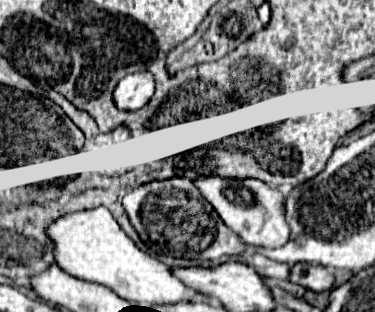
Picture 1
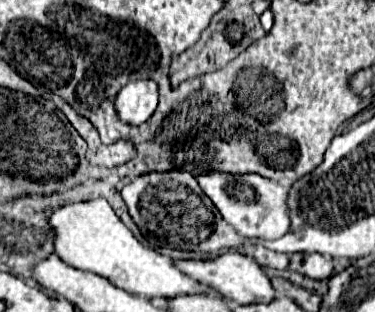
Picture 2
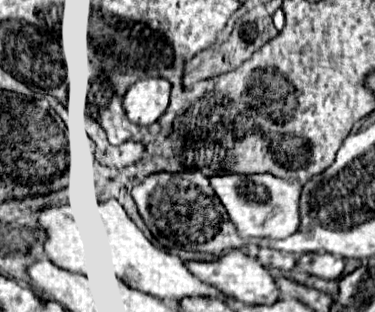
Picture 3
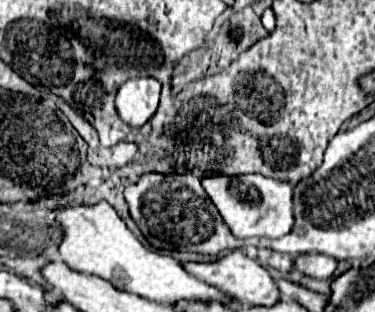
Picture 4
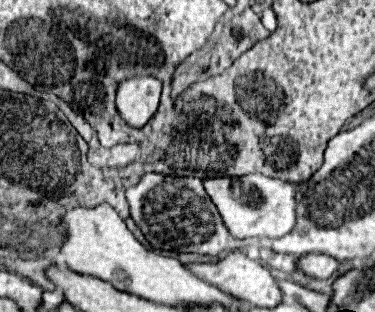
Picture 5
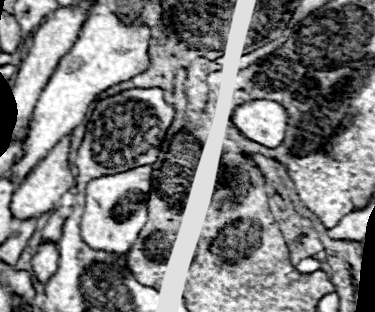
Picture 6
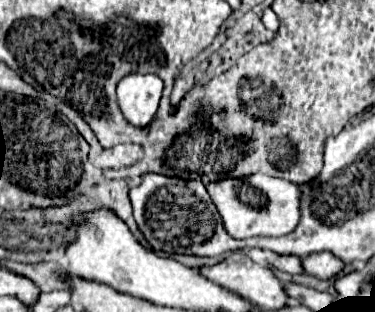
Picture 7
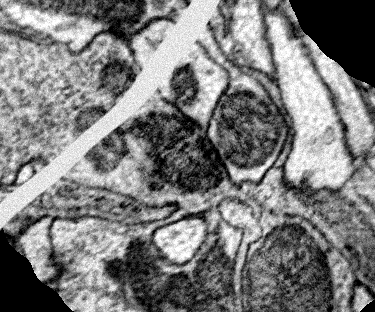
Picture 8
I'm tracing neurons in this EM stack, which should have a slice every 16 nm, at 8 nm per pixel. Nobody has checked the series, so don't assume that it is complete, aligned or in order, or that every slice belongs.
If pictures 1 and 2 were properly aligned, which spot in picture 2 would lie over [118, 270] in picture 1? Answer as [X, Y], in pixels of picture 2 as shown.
[116, 260]

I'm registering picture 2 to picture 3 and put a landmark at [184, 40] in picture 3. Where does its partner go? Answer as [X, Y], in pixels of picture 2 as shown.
[171, 41]

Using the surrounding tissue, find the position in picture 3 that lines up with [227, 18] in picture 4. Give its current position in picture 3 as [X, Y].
[242, 17]

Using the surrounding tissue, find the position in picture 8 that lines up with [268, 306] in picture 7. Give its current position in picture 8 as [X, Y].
[257, 4]

